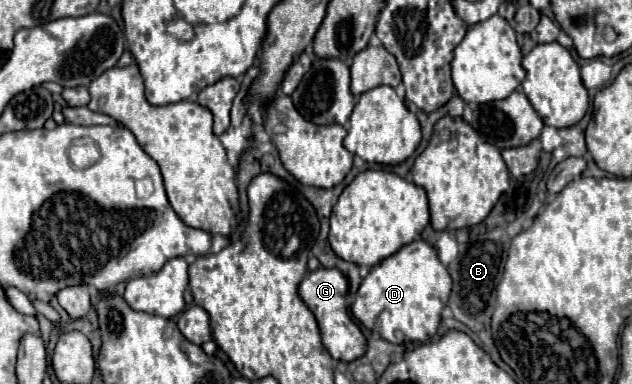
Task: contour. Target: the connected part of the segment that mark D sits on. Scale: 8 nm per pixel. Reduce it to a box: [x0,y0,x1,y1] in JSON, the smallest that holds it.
[352,240,452,344]

